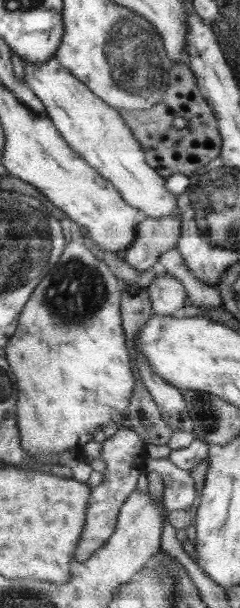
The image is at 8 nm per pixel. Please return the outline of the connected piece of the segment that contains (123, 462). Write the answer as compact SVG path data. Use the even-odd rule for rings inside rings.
M118 429L117 432L102 443L102 462L106 464L106 473L98 486L91 488L91 498L87 506L87 519L80 535L75 552L75 560L84 562L96 551L103 548L115 534L118 527L119 512L137 488L140 473L146 469L148 454L145 451L145 440L135 429Z

